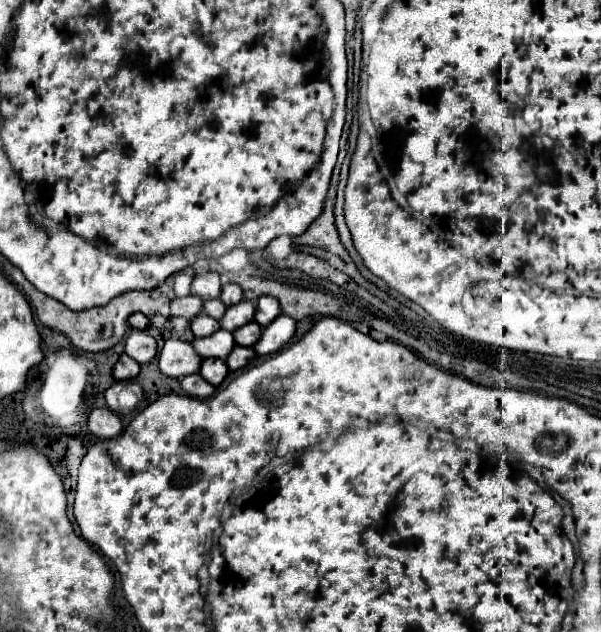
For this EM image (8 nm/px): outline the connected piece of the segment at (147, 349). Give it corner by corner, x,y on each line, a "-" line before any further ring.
134,330
126,340
126,354
138,364
146,364
156,356
156,340
142,330

